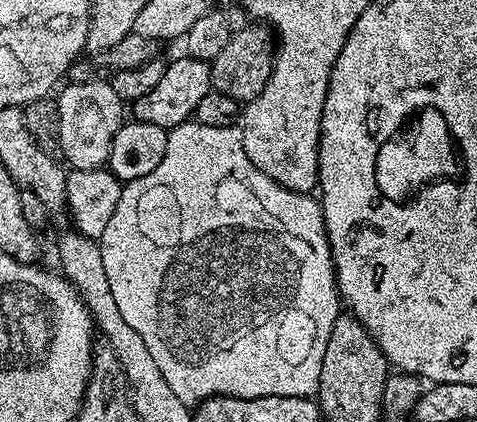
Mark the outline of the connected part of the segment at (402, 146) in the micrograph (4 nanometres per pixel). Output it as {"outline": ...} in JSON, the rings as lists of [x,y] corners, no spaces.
{"outline":[[[424,106],[413,117],[413,121],[394,138],[383,142],[378,149],[374,164],[374,183],[384,201],[408,201],[415,191],[426,185],[429,180],[438,179],[442,174],[443,164],[453,156],[453,144],[449,132],[450,121],[439,109]]]}

